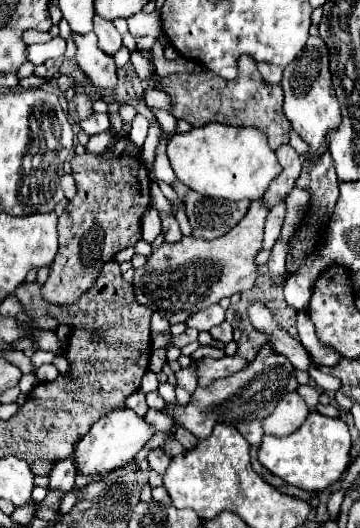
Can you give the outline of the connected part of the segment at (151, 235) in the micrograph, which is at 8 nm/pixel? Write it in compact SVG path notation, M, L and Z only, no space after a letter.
M149 208L143 216L143 240L153 244L153 240L161 234L161 218L155 208Z

